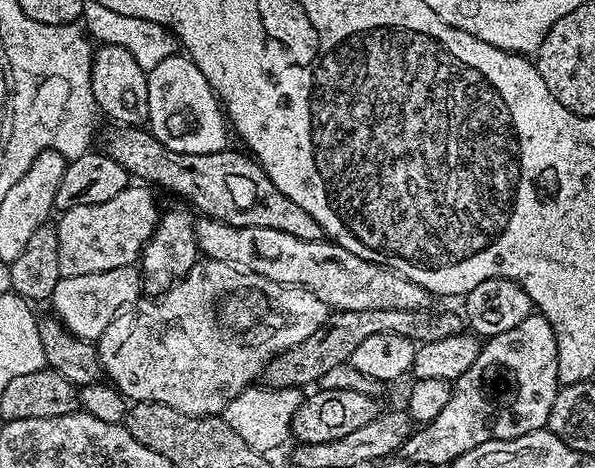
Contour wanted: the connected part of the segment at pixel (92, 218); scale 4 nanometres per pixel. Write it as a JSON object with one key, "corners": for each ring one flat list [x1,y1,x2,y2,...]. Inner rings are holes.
{"corners":[[131,184,124,192,104,200,104,204,84,204,81,208,68,208,61,211,57,219,58,239,60,240,60,272,63,278,68,276,88,276,88,272,108,272,108,268,133,266,142,257,146,241,154,234,158,226,160,209,154,199,155,191,142,184]]}

